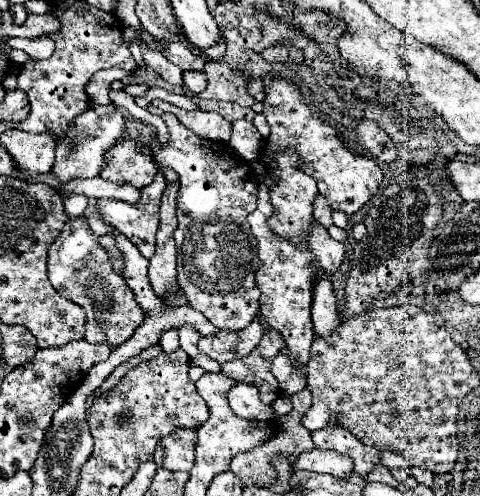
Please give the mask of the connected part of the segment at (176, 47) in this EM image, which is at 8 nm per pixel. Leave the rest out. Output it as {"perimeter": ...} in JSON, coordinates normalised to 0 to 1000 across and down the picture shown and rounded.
{"perimeter":[[[373,81],[369,89],[352,89],[352,97],[344,101],[344,113],[352,117],[352,125],[369,129],[377,141],[423,141],[423,129],[427,129],[427,117],[410,113],[385,89],[385,81]]]}

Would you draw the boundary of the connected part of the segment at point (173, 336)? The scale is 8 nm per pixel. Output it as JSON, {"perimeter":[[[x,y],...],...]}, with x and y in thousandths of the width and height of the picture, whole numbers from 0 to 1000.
{"perimeter":[[[358,663],[344,669],[335,683],[335,700],[344,712],[363,710],[369,702],[373,702],[373,679],[371,665]]]}

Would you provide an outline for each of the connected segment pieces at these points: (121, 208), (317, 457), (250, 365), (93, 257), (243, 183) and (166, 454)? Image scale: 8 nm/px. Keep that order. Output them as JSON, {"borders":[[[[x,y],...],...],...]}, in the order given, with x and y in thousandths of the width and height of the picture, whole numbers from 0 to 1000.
{"borders":[[[[327,347],[319,367],[294,379],[294,399],[281,411],[219,399],[208,399],[202,407],[202,419],[215,435],[215,444],[227,448],[235,460],[244,460],[256,476],[277,484],[277,492],[302,520],[315,520],[323,512],[323,468],[331,456],[331,407],[335,407],[344,379],[348,379],[348,363],[344,363],[340,347]]],[[[654,903],[625,915],[615,931],[619,948],[640,948],[640,952],[673,952],[673,956],[694,956],[706,964],[723,964],[735,952],[740,931],[698,907],[665,907]]],[[[556,661],[544,690],[535,694],[535,702],[519,718],[469,730],[460,738],[460,746],[469,758],[477,758],[485,766],[527,770],[540,782],[544,810],[569,815],[585,798],[581,794],[585,786],[581,786],[573,758],[565,754],[565,730],[569,730],[573,714],[581,706],[590,706],[594,698],[598,698],[594,681],[577,665]]],[[[177,431],[140,444],[127,472],[102,496],[102,565],[110,581],[140,605],[165,613],[177,625],[177,685],[190,694],[256,694],[298,645],[290,613],[277,605],[273,581],[235,544],[227,508],[206,492],[206,476],[185,460]]],[[[306,214],[315,230],[333,234],[352,264],[352,286],[335,290],[327,278],[306,282],[310,315],[331,339],[356,339],[373,351],[375,383],[369,395],[369,444],[373,456],[365,464],[369,492],[369,560],[377,565],[377,581],[394,605],[394,617],[431,637],[452,661],[502,665],[510,661],[527,637],[540,629],[540,589],[531,573],[531,544],[544,540],[544,524],[535,520],[535,484],[519,468],[515,431],[527,427],[535,407],[535,363],[510,323],[502,323],[477,290],[444,286],[406,274],[390,262],[369,238],[319,214]]],[[[365,871],[360,879],[344,879],[331,887],[319,931],[348,948],[381,948],[394,952],[402,944],[406,919],[406,875],[402,871]]]]}

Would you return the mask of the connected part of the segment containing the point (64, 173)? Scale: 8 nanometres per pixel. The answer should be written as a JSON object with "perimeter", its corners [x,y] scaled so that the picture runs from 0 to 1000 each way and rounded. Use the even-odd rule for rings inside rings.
{"perimeter":[[[190,210],[173,230],[165,230],[135,274],[119,286],[115,302],[115,331],[110,347],[123,363],[148,363],[148,359],[194,359],[206,355],[210,343],[223,335],[219,310],[227,298],[235,298],[260,266],[260,238],[252,222],[235,210],[227,214],[198,214]]]}

